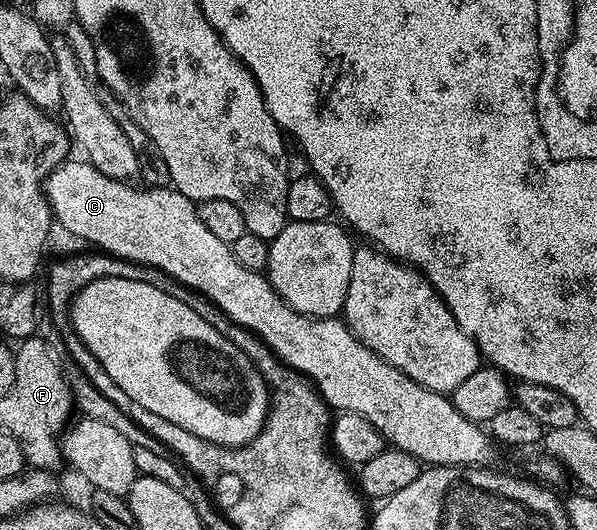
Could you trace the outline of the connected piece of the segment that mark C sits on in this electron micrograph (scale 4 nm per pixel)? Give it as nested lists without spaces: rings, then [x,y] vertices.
[[[65,160],[61,166],[44,181],[44,195],[52,209],[57,227],[76,238],[93,242],[97,251],[111,254],[114,258],[125,258],[140,266],[153,266],[161,275],[181,282],[209,298],[227,318],[234,319],[239,326],[245,326],[258,335],[276,354],[285,366],[303,374],[317,390],[321,398],[336,412],[357,414],[368,421],[389,447],[406,452],[422,464],[434,466],[484,466],[492,458],[494,443],[483,425],[466,420],[458,408],[454,408],[451,397],[439,394],[406,376],[398,368],[382,360],[366,344],[362,344],[339,317],[311,318],[290,308],[280,299],[276,289],[268,283],[267,277],[259,270],[242,268],[234,260],[232,247],[217,240],[206,229],[206,224],[196,214],[197,203],[191,202],[182,192],[174,188],[143,188],[135,190],[127,181],[112,179],[103,175],[87,160],[72,162]]]

